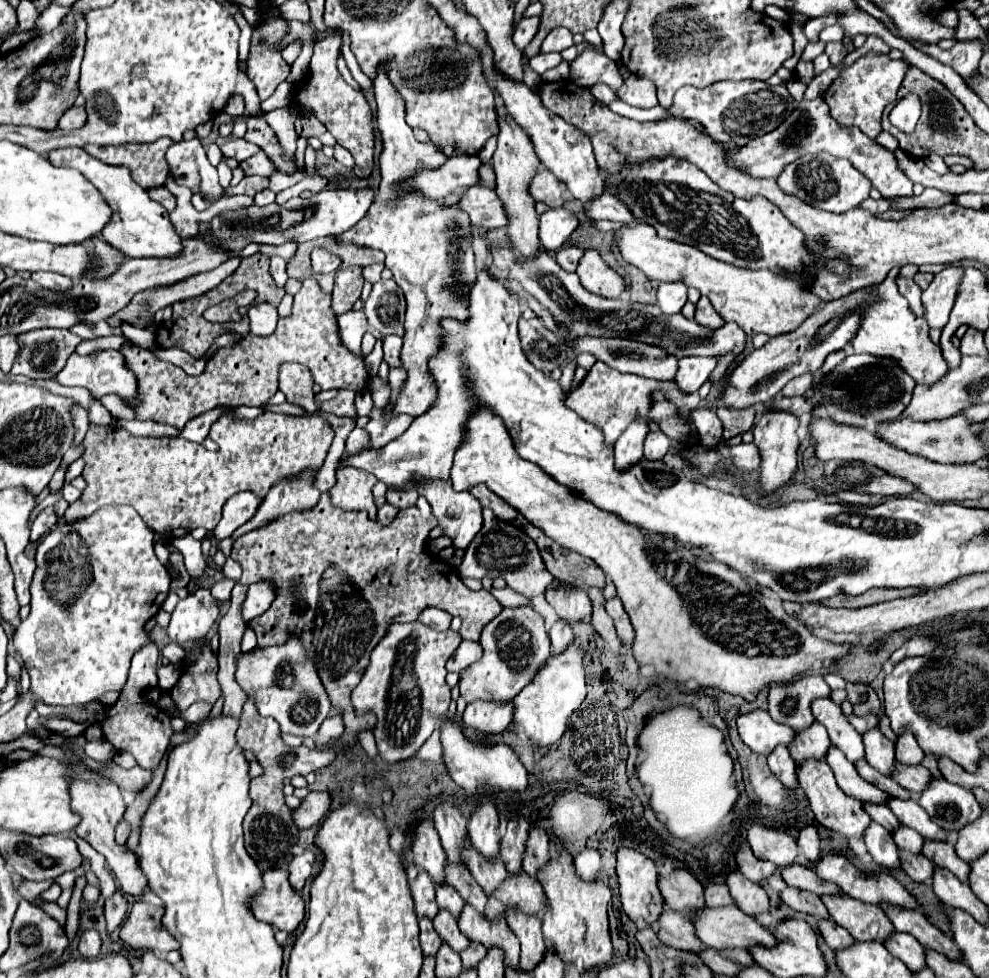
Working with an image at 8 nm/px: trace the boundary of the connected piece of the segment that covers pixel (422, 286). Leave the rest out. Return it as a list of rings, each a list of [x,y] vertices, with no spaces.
[[[381,72],[375,80],[377,98],[377,126],[383,136],[381,152],[381,184],[375,192],[375,202],[369,214],[351,230],[341,234],[343,242],[359,246],[379,248],[385,252],[385,266],[393,272],[393,280],[401,286],[407,300],[405,314],[405,336],[401,350],[401,364],[407,372],[407,380],[393,400],[391,410],[383,416],[389,422],[393,416],[409,414],[413,418],[425,414],[437,398],[437,384],[427,368],[427,360],[441,350],[443,318],[465,320],[469,310],[465,306],[465,294],[455,294],[455,284],[473,286],[477,280],[475,256],[471,248],[471,222],[467,214],[459,214],[455,206],[429,200],[411,186],[401,186],[403,180],[411,178],[421,168],[439,168],[447,162],[435,146],[427,146],[415,140],[411,128],[405,122],[405,106],[399,92],[393,88],[389,78]]]

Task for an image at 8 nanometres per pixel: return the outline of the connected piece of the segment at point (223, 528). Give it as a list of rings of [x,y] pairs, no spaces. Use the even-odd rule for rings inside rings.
[[[239,492],[233,498],[229,498],[227,504],[223,506],[223,518],[213,530],[213,538],[215,540],[229,538],[241,524],[249,522],[255,516],[259,504],[261,498],[257,498],[257,494],[253,492]]]

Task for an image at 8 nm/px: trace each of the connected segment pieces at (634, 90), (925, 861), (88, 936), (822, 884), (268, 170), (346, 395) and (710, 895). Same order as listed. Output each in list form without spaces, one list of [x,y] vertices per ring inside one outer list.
[[[631,74],[623,86],[617,90],[619,100],[635,108],[653,108],[657,106],[657,88],[647,78],[639,78]]]
[[[899,850],[899,862],[901,862],[903,872],[909,878],[913,878],[915,882],[929,882],[931,876],[933,876],[935,864],[929,858],[925,858],[923,854],[913,854],[913,852],[907,852],[907,850]]]
[[[83,930],[81,936],[79,936],[79,952],[81,952],[85,958],[91,960],[91,958],[97,958],[99,948],[101,948],[99,932],[97,932],[97,930]]]
[[[789,864],[789,866],[781,868],[781,876],[789,886],[795,886],[799,890],[809,890],[817,896],[839,892],[839,886],[833,886],[833,882],[821,880],[811,868],[801,866],[801,864]]]
[[[257,152],[255,156],[243,160],[241,168],[245,168],[245,174],[257,174],[257,176],[267,176],[267,178],[275,174],[275,166],[265,152]]]
[[[339,390],[335,400],[323,402],[321,404],[323,412],[335,414],[335,416],[347,416],[347,418],[355,418],[357,410],[355,410],[355,394],[349,390]]]
[[[709,884],[705,888],[705,904],[709,908],[733,904],[733,898],[729,896],[729,888],[725,884]]]

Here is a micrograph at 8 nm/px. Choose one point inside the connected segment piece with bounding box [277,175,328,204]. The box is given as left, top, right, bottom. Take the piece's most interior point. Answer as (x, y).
(316, 183)

